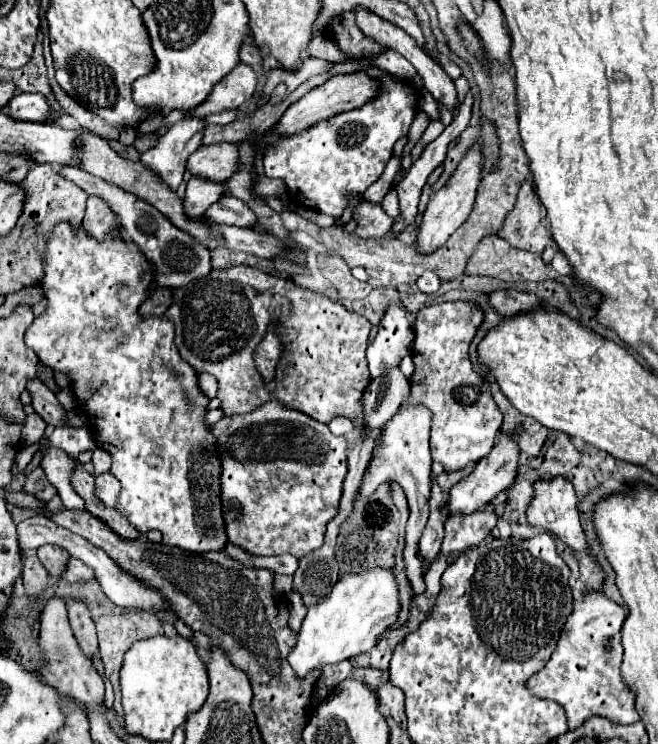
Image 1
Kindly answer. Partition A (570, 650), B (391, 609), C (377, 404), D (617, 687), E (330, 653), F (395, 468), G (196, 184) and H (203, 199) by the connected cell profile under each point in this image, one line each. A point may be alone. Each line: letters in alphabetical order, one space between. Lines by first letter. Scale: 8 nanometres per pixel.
A D
B E
C
F
G H

